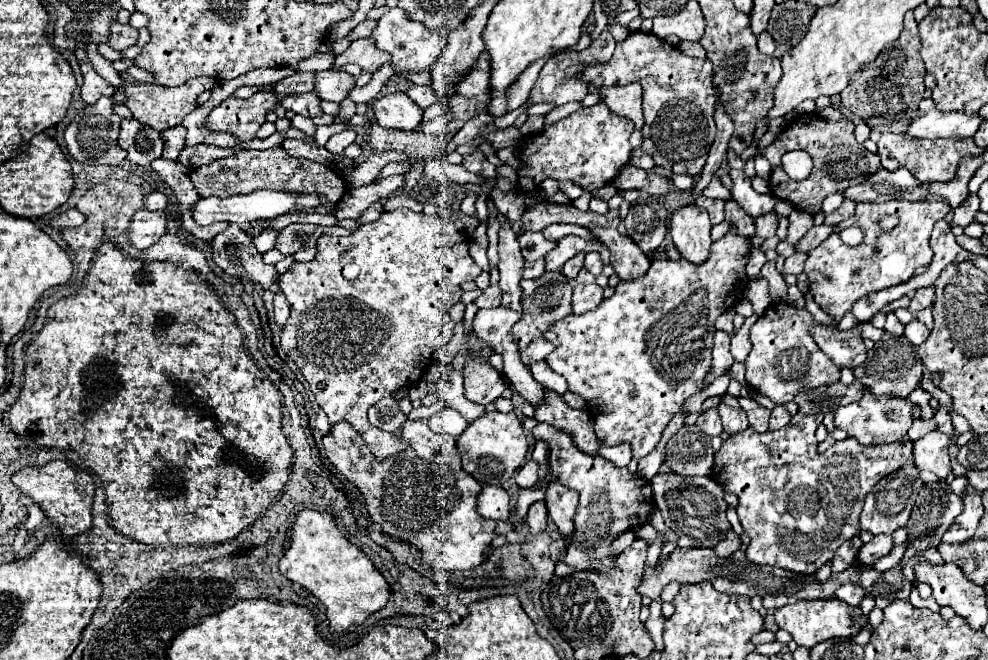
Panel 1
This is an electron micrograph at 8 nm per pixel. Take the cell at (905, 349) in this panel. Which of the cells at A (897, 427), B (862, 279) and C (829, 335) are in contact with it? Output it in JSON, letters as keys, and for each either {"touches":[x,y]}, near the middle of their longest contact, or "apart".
{"A":{"touches":[886,393]},"B":"apart","C":{"touches":[863,362]}}

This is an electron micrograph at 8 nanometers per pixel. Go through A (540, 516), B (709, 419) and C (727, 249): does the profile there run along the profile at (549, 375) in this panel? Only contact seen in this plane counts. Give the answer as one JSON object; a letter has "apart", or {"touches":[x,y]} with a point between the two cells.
{"A":"apart","B":"apart","C":{"touches":[557,373]}}

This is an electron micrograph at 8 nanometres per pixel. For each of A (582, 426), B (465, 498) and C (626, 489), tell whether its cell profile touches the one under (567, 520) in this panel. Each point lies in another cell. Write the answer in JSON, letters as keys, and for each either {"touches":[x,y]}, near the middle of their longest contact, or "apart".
{"A":"apart","B":"apart","C":{"touches":[559,483]}}

